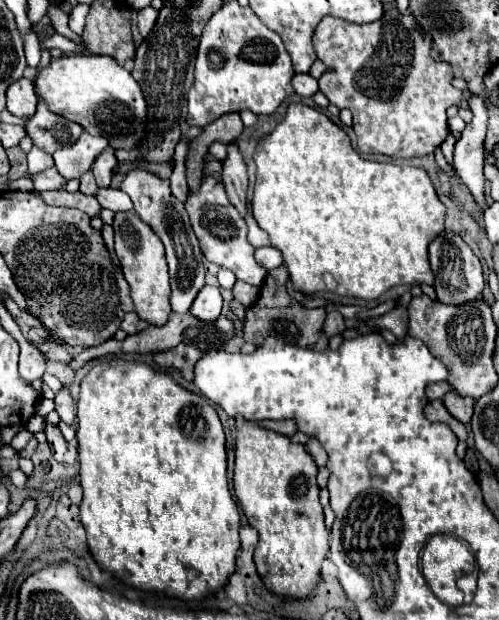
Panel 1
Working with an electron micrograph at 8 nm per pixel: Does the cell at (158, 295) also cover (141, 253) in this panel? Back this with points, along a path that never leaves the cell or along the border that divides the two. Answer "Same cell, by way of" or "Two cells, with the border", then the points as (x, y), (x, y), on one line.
Same cell, by way of (146, 275)

